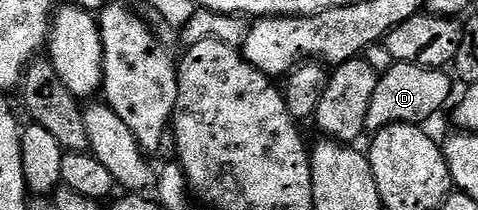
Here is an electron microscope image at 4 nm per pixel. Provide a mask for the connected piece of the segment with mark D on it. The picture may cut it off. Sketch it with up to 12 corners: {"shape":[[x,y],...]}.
{"shape":[[394,63],[378,76],[366,131],[429,124],[450,99],[445,70]]}

